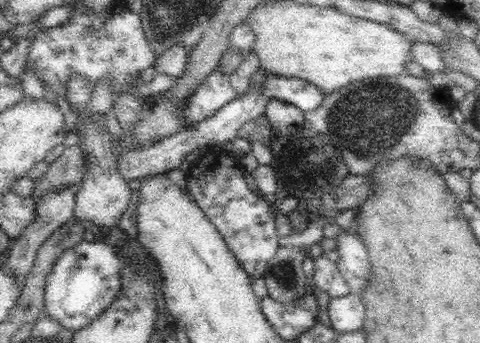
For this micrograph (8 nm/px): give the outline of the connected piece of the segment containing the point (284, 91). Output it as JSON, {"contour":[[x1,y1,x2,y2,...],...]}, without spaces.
{"contour":[[270,76,263,81,263,92,269,99,283,99,304,114,317,110,326,97,317,85,297,77]]}

